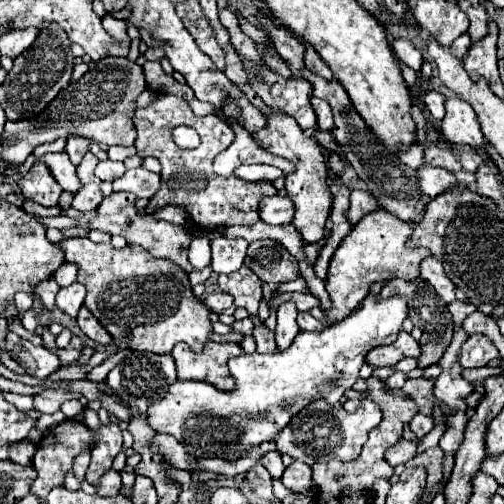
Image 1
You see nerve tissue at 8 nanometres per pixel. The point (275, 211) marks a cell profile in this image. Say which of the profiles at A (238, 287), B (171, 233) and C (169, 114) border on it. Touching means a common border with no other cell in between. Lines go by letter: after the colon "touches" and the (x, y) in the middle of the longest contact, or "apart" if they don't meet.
A: apart
B: apart
C: touches (261, 201)

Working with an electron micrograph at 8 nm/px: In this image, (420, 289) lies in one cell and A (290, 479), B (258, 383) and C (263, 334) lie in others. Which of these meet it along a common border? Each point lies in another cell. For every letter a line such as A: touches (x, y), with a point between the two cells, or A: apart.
A: apart
B: touches (403, 296)
C: apart

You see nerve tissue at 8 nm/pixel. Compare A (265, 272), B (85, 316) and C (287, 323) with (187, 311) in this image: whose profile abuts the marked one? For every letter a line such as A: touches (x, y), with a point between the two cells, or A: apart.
A: apart
B: touches (99, 322)
C: apart

